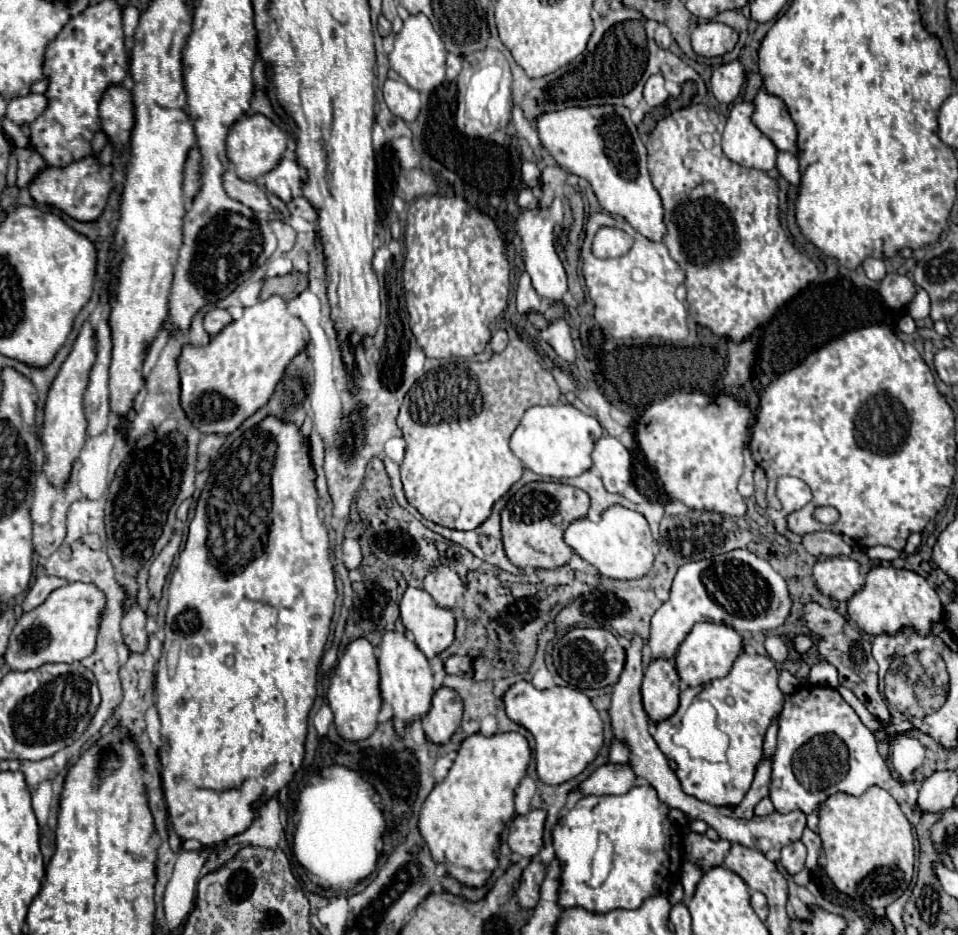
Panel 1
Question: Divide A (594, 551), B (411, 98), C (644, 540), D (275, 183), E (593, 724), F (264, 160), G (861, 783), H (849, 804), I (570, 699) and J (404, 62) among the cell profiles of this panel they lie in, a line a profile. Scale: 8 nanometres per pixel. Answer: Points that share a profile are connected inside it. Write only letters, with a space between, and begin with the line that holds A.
A C
B
D
E I
F
G
H
J

